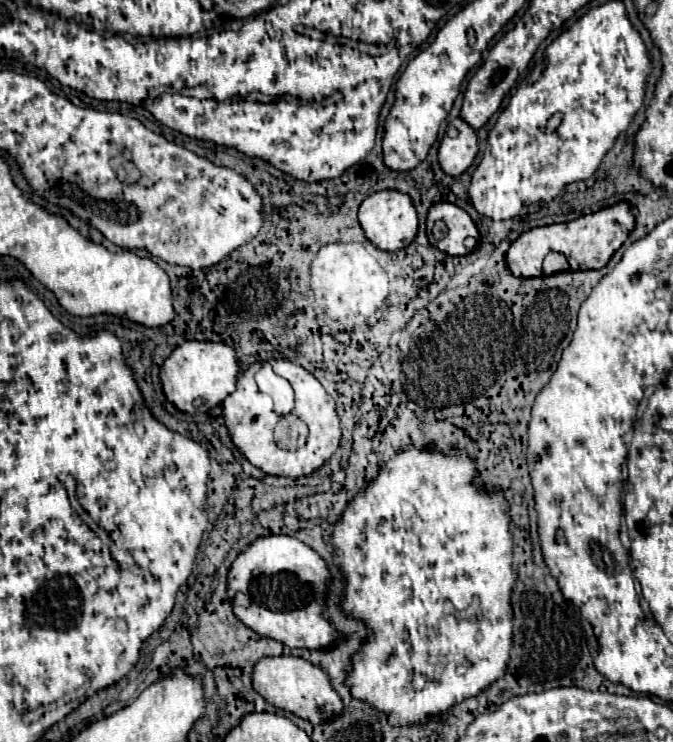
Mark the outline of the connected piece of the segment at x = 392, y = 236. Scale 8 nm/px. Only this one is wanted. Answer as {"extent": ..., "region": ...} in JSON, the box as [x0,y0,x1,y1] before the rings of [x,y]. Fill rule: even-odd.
{"extent":[359,190,419,252],"region":[[[381,190],[371,196],[367,196],[359,208],[359,222],[365,232],[365,236],[381,250],[395,252],[405,246],[409,246],[419,230],[419,218],[417,210],[409,198],[409,194],[397,192],[397,190]]]}

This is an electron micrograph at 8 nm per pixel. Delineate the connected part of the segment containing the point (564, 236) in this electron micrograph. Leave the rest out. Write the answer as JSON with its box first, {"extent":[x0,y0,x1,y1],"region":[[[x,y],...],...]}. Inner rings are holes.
{"extent":[507,202,635,278],"region":[[[617,202],[613,206],[601,208],[593,214],[579,216],[577,220],[565,222],[565,224],[551,224],[551,226],[539,226],[525,234],[521,234],[507,252],[507,266],[515,276],[531,278],[543,274],[543,258],[555,250],[569,258],[571,270],[593,270],[603,268],[611,256],[621,248],[621,244],[627,240],[627,236],[635,228],[635,214],[633,206],[629,202]]]}

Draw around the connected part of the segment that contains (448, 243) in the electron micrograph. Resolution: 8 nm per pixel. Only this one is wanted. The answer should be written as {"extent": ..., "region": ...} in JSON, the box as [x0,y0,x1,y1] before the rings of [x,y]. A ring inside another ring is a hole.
{"extent":[427,202,479,256],"region":[[[439,202],[431,206],[427,214],[427,236],[429,236],[429,242],[439,250],[451,256],[463,256],[463,254],[469,254],[469,250],[463,246],[463,240],[469,236],[479,238],[479,228],[463,208],[449,202]],[[437,222],[443,222],[447,228],[445,236],[439,240],[435,240],[433,236],[433,226]]]}

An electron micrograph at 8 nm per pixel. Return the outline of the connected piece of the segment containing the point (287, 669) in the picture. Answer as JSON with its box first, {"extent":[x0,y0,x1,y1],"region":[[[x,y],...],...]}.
{"extent":[253,658,343,724],"region":[[[261,658],[253,672],[253,688],[273,706],[293,712],[295,716],[309,720],[311,724],[323,724],[325,720],[333,720],[343,712],[343,702],[339,694],[333,690],[329,676],[323,672],[321,666],[303,658]]]}

